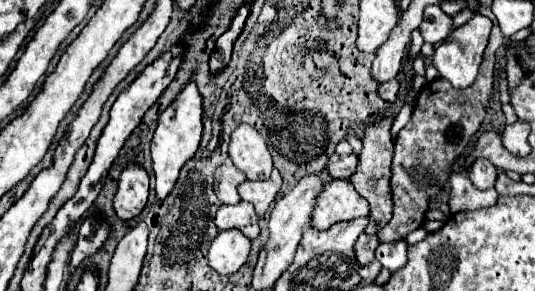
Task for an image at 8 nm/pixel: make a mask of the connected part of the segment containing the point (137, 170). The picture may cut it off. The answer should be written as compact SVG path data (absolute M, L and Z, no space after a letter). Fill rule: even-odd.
M130 163L124 167L114 195L114 211L122 221L128 221L142 211L148 199L148 185L150 177L142 165Z

